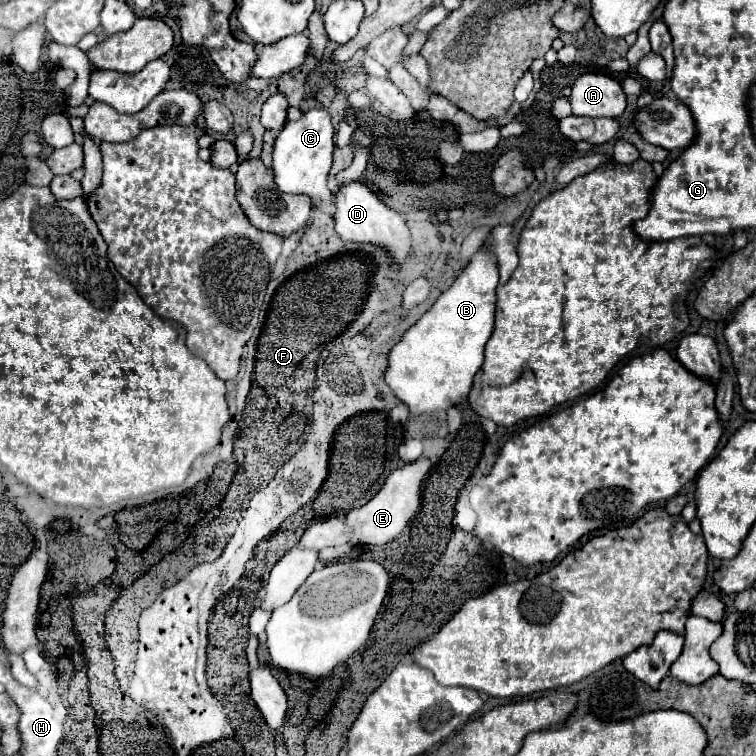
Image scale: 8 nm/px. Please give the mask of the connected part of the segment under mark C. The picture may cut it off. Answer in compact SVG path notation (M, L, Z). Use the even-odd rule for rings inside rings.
M313 108L305 112L299 120L287 122L273 144L273 178L281 192L285 194L307 194L313 200L331 202L333 194L327 188L327 174L331 168L333 144L333 124L331 116L323 108Z

